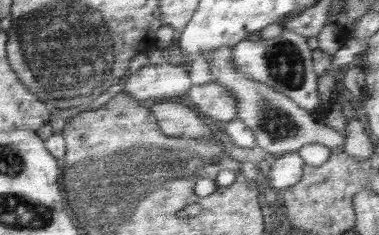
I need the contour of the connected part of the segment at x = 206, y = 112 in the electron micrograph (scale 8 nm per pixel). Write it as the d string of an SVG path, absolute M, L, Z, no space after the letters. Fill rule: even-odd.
M222 84L194 86L186 95L186 102L201 116L207 116L213 121L228 123L236 119L236 100Z

